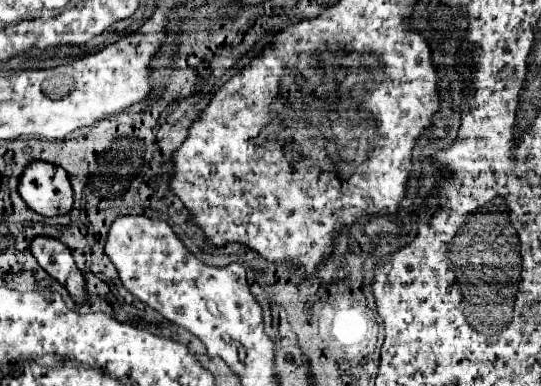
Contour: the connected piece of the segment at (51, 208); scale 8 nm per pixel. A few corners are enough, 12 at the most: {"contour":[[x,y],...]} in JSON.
{"contour":[[35,161],[19,195],[39,215],[73,209],[63,167]]}

